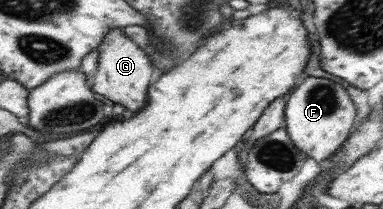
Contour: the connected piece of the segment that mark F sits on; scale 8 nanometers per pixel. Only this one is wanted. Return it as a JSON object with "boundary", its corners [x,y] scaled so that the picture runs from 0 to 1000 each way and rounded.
{"boundary":[[[799,364],[757,426],[739,522],[744,632],[773,713],[836,780],[911,660],[924,589],[924,498],[888,402],[849,373]]]}

